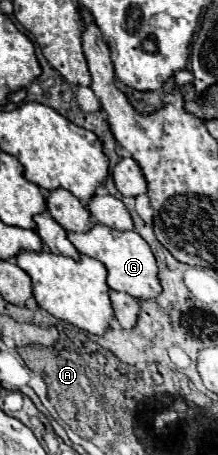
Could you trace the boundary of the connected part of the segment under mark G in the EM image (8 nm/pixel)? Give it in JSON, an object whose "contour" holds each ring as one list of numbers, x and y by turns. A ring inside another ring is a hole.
{"contour":[[93,224,91,230,77,234,77,232,67,232,69,242,85,256,91,256,99,262,105,264,107,268,107,286,117,292,125,292,137,300,147,300,147,298,157,298,161,292,161,284,157,278,157,262,155,256,149,248,149,244,135,234,133,230,129,232,119,232,111,230,103,224]]}

